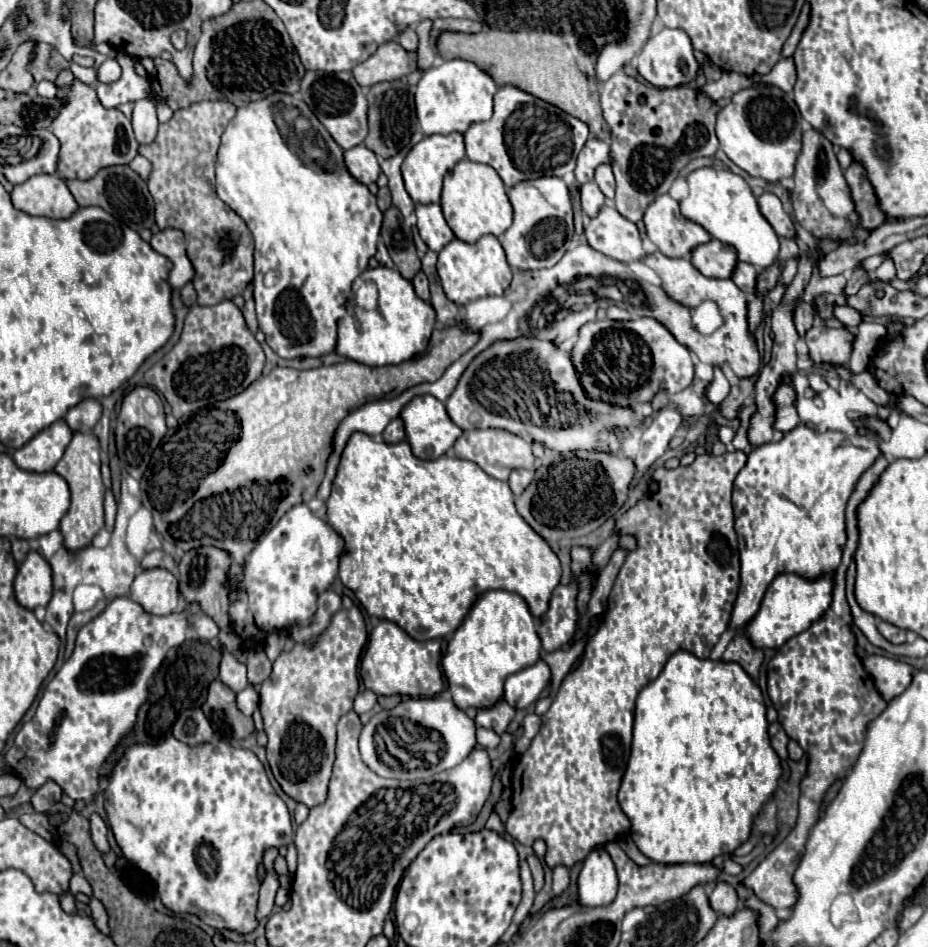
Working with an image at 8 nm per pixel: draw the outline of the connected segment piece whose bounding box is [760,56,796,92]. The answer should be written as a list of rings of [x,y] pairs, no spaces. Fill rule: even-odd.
[[[792,56],[790,58],[780,58],[778,64],[772,68],[768,76],[760,78],[762,84],[776,84],[778,88],[784,88],[784,92],[792,92],[796,84],[796,66]]]

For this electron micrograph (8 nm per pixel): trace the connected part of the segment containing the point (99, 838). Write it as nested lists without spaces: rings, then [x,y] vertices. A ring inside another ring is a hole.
[[[92,814],[90,816],[90,838],[96,846],[98,852],[108,854],[110,852],[110,844],[108,844],[108,824],[102,820],[102,816]]]

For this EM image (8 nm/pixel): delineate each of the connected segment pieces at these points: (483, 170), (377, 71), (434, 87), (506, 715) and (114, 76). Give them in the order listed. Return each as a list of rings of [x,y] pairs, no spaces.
[[[460,160],[448,176],[444,176],[442,188],[442,212],[458,240],[466,244],[478,242],[486,234],[500,236],[512,224],[512,204],[506,196],[506,188],[492,166]]]
[[[384,42],[368,60],[352,68],[352,76],[360,86],[398,80],[416,70],[416,58],[414,52],[406,52],[398,42]]]
[[[448,60],[436,68],[428,68],[422,74],[414,94],[416,116],[424,136],[450,132],[464,134],[472,124],[490,120],[492,98],[496,90],[498,90],[496,82],[468,60]]]
[[[500,700],[500,702],[498,702],[496,706],[492,706],[492,708],[478,710],[476,724],[478,724],[478,726],[484,726],[484,728],[490,728],[490,730],[494,730],[496,734],[504,734],[512,718],[514,718],[514,708],[512,708],[506,700]]]
[[[108,58],[108,60],[100,66],[100,70],[98,70],[98,80],[100,80],[100,82],[116,82],[116,80],[120,78],[120,72],[122,72],[120,64],[118,64],[114,58]]]

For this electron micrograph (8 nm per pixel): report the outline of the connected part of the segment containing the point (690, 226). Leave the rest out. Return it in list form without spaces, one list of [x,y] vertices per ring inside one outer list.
[[[668,194],[658,196],[644,214],[648,238],[668,258],[684,258],[700,244],[712,240],[712,236],[696,222],[686,220],[680,214],[678,202]]]

